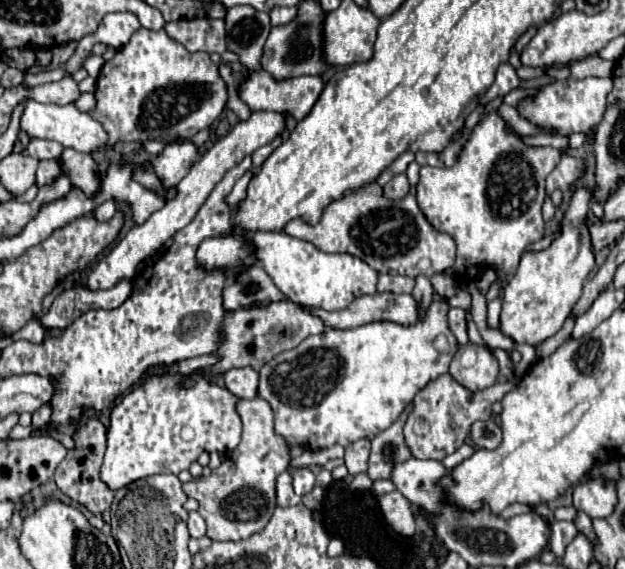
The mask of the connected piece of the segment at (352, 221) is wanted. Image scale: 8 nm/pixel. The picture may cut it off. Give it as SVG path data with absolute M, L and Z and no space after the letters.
M370 183L368 187L360 189L360 191L348 191L340 201L330 203L324 213L320 223L316 225L308 225L302 219L294 219L284 227L284 233L310 241L314 243L320 251L326 253L350 253L360 257L362 261L366 261L372 269L376 269L378 273L384 271L394 271L398 275L408 275L408 277L416 277L416 275L436 275L442 273L446 275L446 271L454 265L454 257L456 257L456 243L454 239L450 239L450 235L434 231L434 227L430 227L430 221L426 219L426 215L422 215L422 209L418 207L414 195L406 195L400 201L392 201L388 197L384 197L382 187L378 183Z

